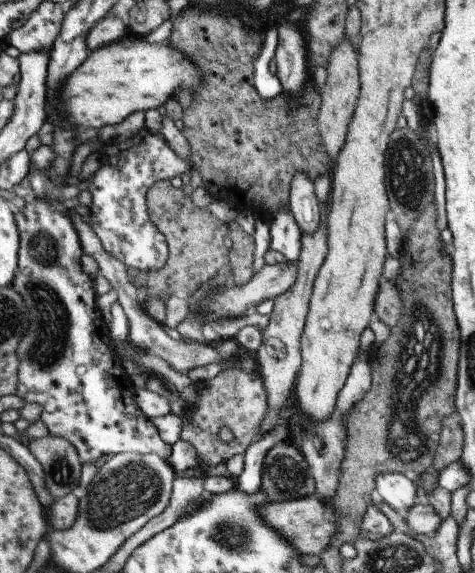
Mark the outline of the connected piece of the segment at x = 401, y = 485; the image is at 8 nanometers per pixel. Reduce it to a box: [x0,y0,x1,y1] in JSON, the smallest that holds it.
[374,472,419,515]

